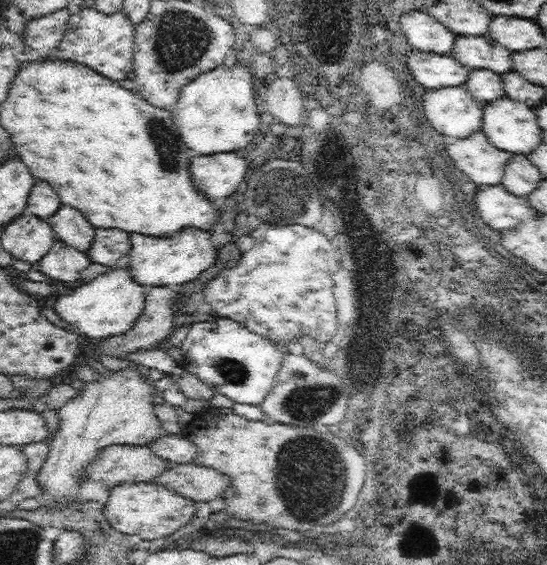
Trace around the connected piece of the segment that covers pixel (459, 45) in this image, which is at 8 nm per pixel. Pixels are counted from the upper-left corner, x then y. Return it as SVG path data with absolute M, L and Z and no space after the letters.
M487 34L485 36L475 36L475 38L473 36L457 35L449 54L470 70L487 69L499 72L500 75L503 75L505 70L513 70L513 51L505 50L505 46L501 46L499 42L495 42Z

